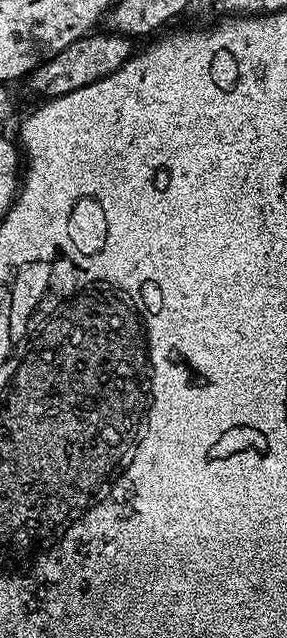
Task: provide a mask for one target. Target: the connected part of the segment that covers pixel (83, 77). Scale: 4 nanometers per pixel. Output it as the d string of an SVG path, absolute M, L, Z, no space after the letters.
M95 30L90 34L75 40L61 54L49 58L45 63L38 64L31 75L26 77L25 85L31 92L43 96L39 98L54 98L73 94L73 90L81 90L81 86L89 86L117 70L133 54L132 41L125 36L116 36L106 30Z

